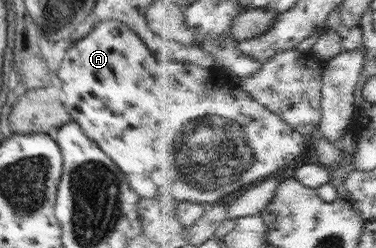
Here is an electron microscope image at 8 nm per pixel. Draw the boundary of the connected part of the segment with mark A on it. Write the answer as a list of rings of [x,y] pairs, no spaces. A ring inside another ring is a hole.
[[[102,20],[88,33],[86,37],[78,40],[76,46],[72,46],[66,56],[61,61],[61,67],[58,69],[58,82],[62,80],[62,88],[68,98],[66,99],[66,110],[70,112],[72,120],[80,124],[84,134],[94,140],[122,170],[130,188],[136,192],[136,195],[143,201],[147,208],[172,209],[178,202],[190,200],[203,203],[205,205],[216,204],[224,196],[240,188],[244,188],[250,182],[264,182],[268,177],[272,177],[283,166],[292,164],[298,160],[308,147],[309,138],[299,130],[296,130],[283,116],[276,114],[267,105],[262,104],[258,99],[249,94],[241,85],[234,86],[231,79],[231,73],[228,70],[216,70],[211,64],[202,65],[194,62],[180,62],[175,60],[158,60],[153,52],[144,44],[144,41],[126,24],[121,21]]]

